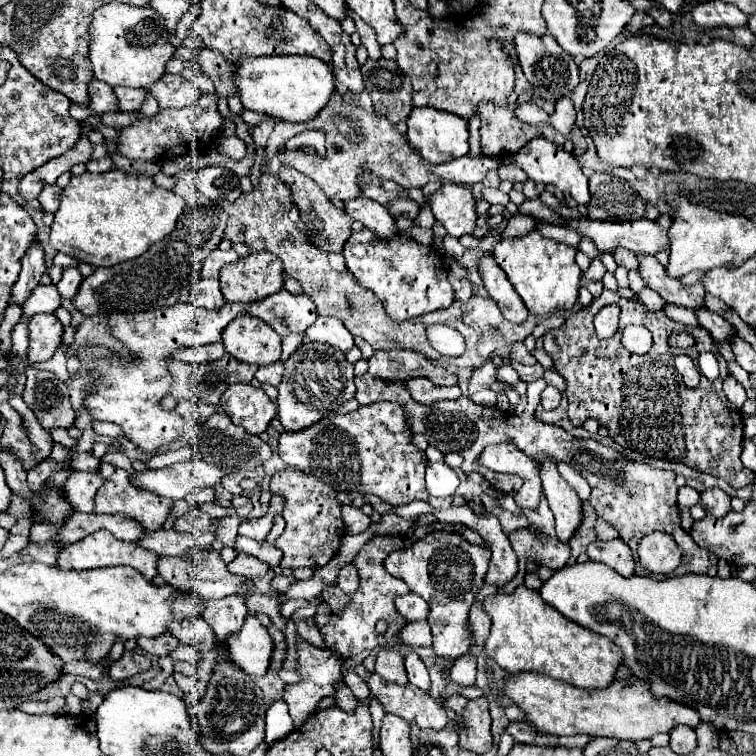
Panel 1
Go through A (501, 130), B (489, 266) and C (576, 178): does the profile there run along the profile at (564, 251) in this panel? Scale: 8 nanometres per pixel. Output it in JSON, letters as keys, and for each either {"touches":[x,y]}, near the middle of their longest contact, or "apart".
{"A":"apart","B":{"touches":[511,283]},"C":"apart"}

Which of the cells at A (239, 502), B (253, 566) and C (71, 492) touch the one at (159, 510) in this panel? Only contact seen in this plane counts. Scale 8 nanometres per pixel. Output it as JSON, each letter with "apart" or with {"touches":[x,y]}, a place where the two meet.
{"A":"apart","B":"apart","C":{"touches":[95,496]}}

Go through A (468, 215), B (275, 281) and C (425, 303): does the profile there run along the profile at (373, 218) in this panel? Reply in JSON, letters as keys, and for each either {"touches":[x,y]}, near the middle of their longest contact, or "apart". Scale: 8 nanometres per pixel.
{"A":"apart","B":"apart","C":{"touches":[377,235]}}

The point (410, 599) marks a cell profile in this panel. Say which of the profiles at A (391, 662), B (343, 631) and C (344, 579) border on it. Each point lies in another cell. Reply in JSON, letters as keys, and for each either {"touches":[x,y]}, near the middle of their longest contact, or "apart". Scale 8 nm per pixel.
{"A":"apart","B":{"touches":[395,606]},"C":"apart"}

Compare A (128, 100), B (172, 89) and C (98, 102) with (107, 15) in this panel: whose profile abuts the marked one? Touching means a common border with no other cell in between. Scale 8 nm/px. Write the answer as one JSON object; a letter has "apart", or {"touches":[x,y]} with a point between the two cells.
{"A":{"touches":[130,87]},"B":{"touches":[157,80]},"C":{"touches":[104,82]}}

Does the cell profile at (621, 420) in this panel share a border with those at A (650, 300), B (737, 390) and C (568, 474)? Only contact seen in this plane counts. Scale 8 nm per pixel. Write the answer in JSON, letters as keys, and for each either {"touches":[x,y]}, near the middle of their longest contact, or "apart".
{"A":{"touches":[647,310]},"B":{"touches":[725,394]},"C":"apart"}

